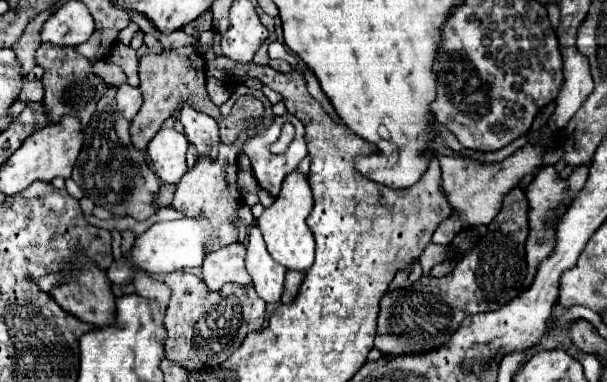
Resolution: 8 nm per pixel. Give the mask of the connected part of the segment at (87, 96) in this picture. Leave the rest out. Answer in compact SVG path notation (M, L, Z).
M42 43L36 51L36 65L44 69L42 85L44 85L44 107L48 111L50 121L58 121L62 115L78 115L82 125L90 121L92 113L96 111L98 99L106 91L106 83L92 71L92 61L76 51L76 47L60 47L52 43Z

